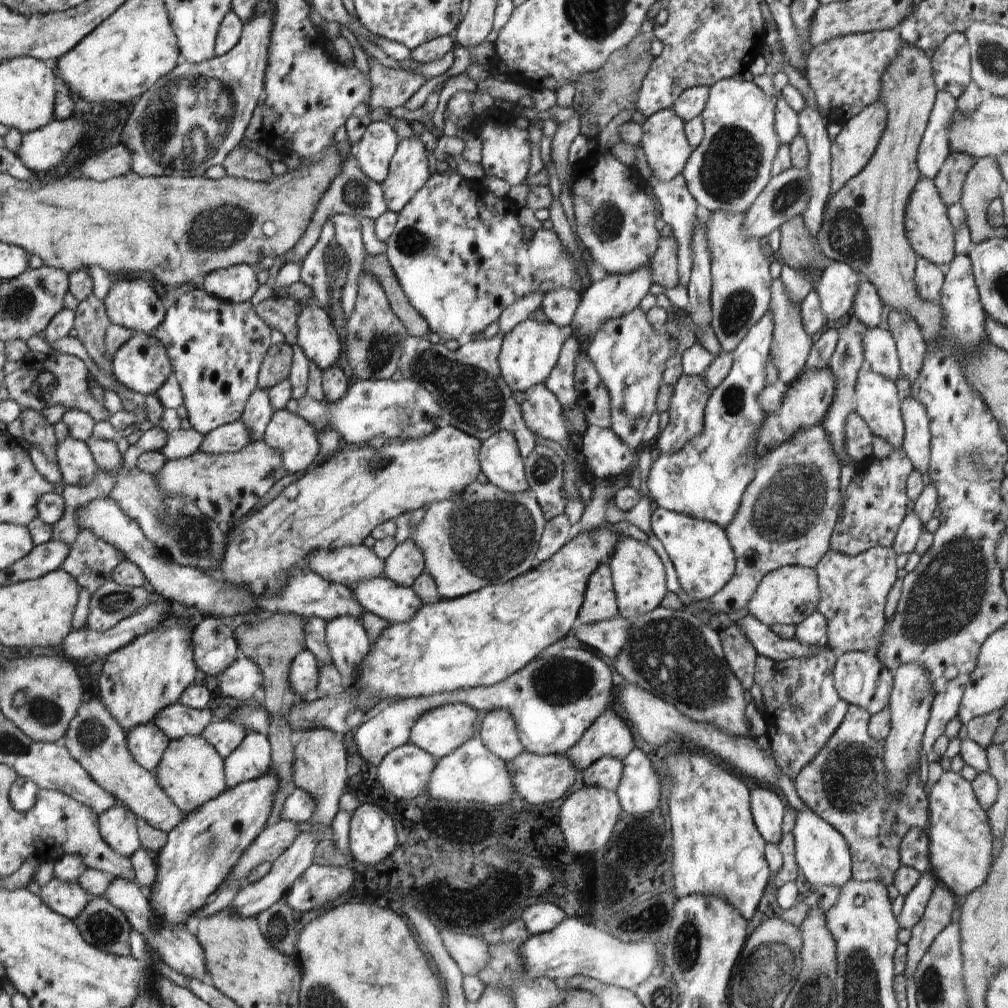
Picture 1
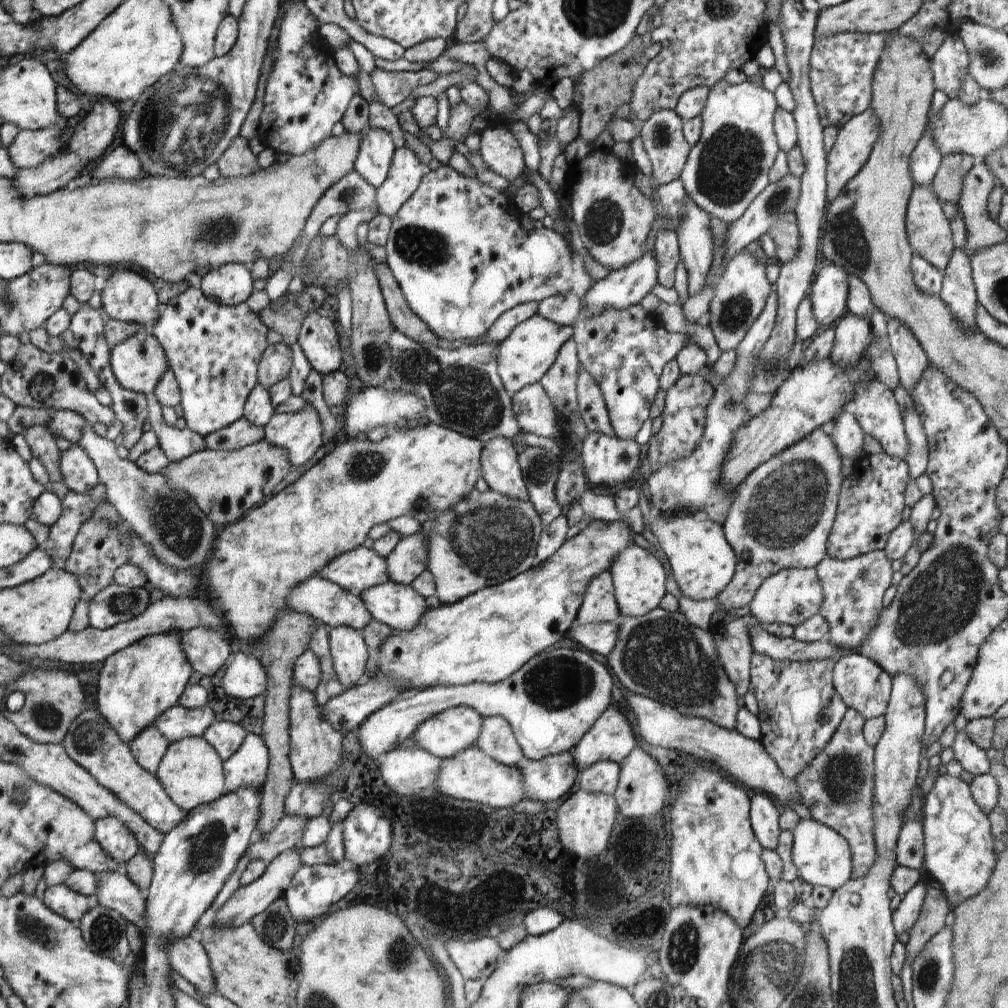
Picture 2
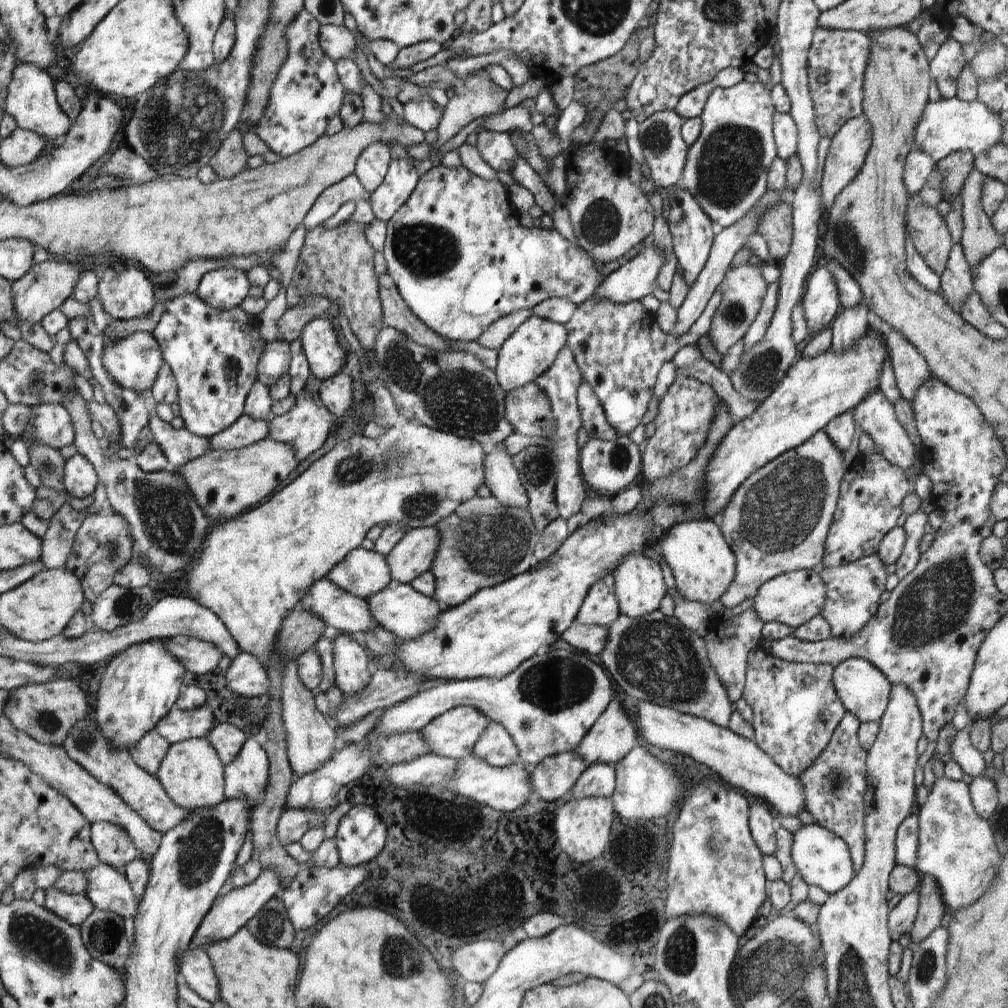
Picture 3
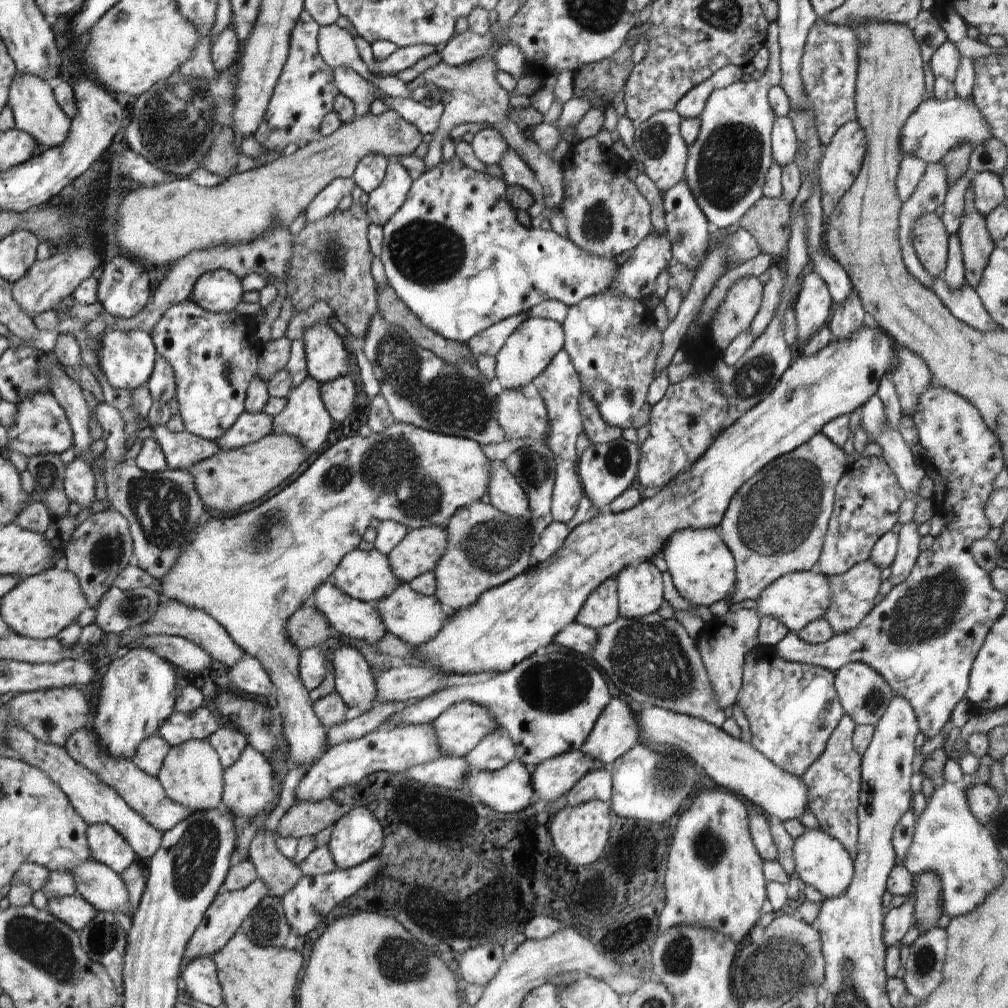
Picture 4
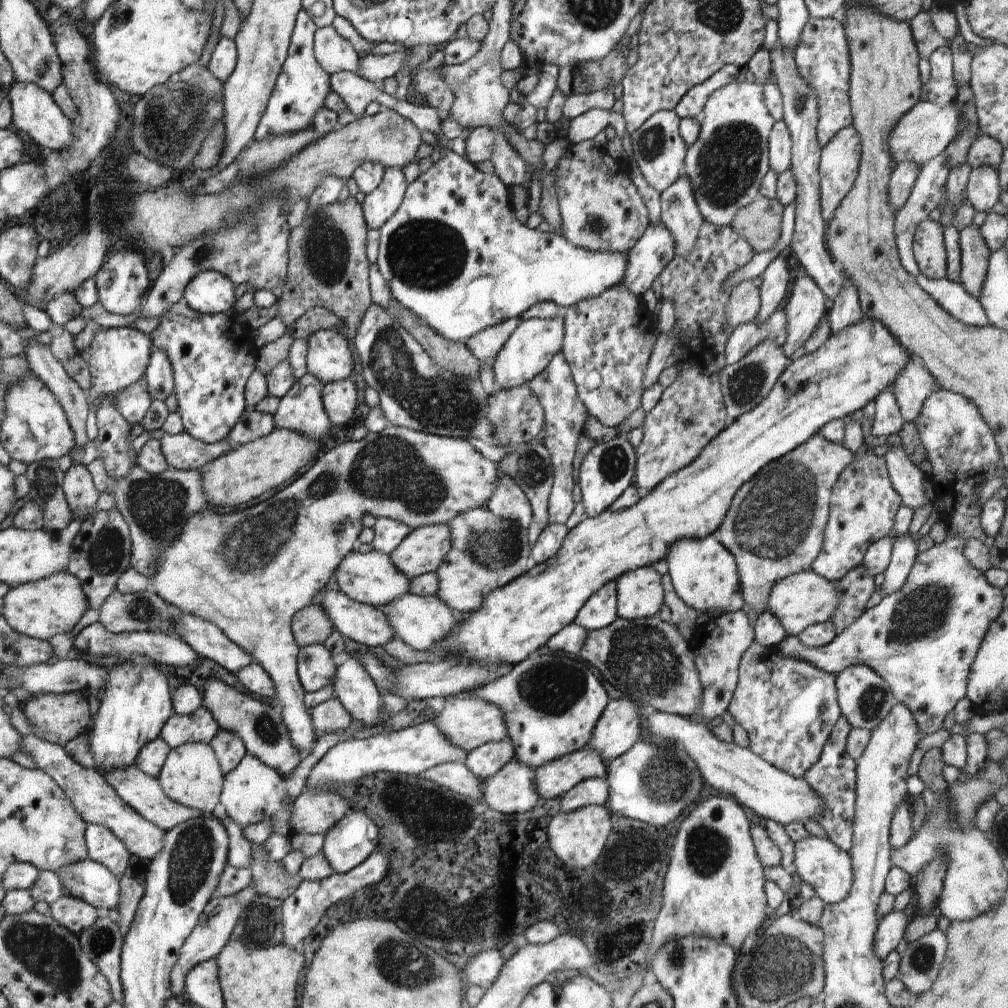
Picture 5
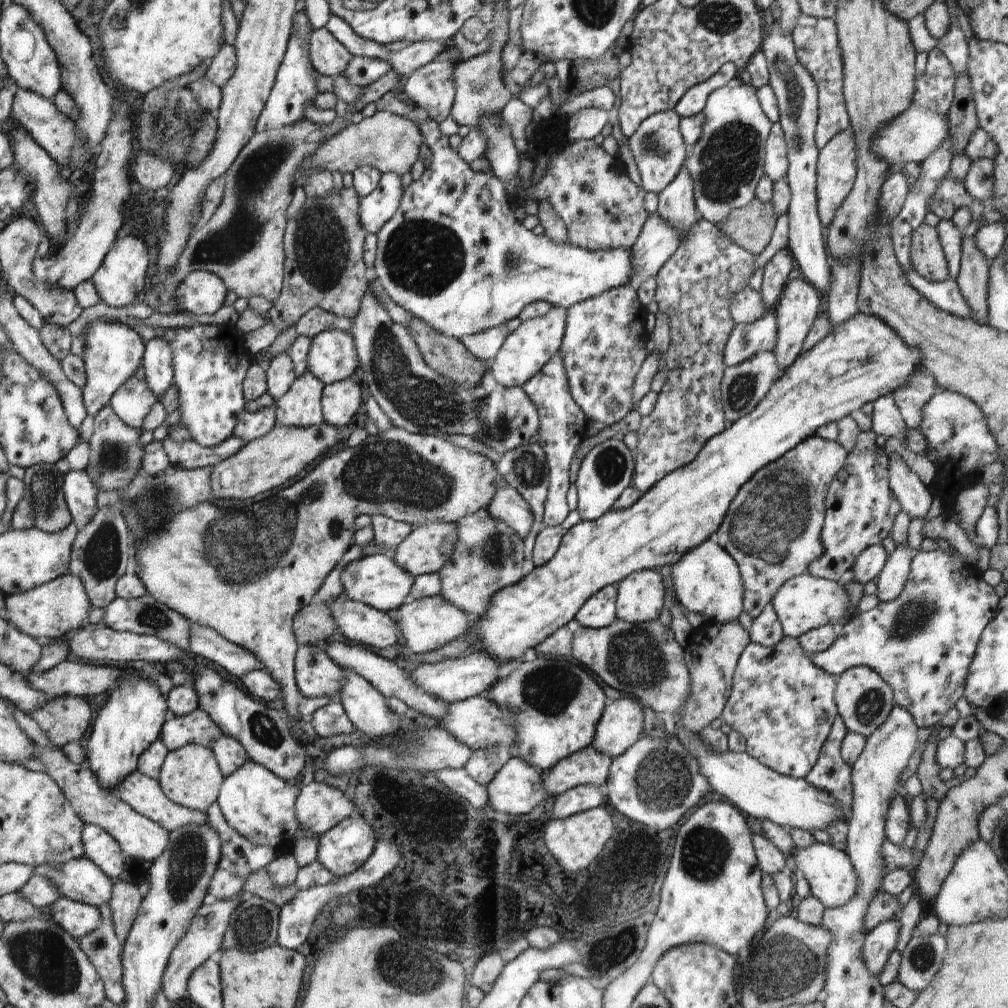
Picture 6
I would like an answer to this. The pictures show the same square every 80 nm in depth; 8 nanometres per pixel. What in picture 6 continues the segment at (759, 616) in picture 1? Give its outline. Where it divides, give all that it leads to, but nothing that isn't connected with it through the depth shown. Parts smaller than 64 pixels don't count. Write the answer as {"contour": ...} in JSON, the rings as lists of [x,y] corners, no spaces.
{"contour":[[[809,573],[786,580],[772,598],[771,606],[776,612],[784,635],[796,639],[804,632],[826,624],[832,627],[836,624],[845,625],[853,615],[842,582],[825,580]]]}

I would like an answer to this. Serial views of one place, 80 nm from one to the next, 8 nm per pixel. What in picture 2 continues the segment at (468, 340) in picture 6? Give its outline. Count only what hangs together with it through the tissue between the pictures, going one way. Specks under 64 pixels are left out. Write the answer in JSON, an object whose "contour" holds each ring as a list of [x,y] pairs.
{"contour":[[[526,302],[525,304],[518,304],[515,308],[504,312],[495,324],[488,330],[488,336],[483,337],[481,340],[485,342],[496,342],[500,345],[514,330],[518,324],[537,315],[538,302]]]}

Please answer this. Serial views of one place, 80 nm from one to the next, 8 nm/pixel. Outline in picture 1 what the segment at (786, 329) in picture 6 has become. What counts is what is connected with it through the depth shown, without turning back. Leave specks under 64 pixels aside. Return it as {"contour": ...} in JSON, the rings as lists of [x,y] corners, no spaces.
{"contour":[[[831,261],[830,266],[818,276],[814,290],[826,321],[836,321],[853,308],[859,276],[841,261]]]}

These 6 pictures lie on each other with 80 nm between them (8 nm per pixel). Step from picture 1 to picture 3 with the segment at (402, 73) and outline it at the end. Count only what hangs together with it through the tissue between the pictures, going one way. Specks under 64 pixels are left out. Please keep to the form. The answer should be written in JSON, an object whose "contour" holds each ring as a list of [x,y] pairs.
{"contour":[[[444,63],[438,66],[432,66],[432,68],[426,68],[422,72],[410,75],[407,79],[400,77],[388,77],[381,82],[381,95],[384,102],[390,102],[391,99],[396,98],[398,94],[398,88],[400,84],[404,82],[410,82],[415,86],[420,87],[432,87],[438,89],[444,89],[448,92],[452,92],[454,96],[451,96],[448,105],[443,109],[443,116],[441,117],[438,131],[438,144],[444,144],[451,138],[456,136],[465,126],[471,123],[477,118],[486,118],[486,116],[492,117],[500,112],[504,111],[504,103],[507,99],[508,91],[501,89],[490,78],[488,72],[484,69],[476,72],[476,74],[469,76],[466,80],[458,78],[454,75],[454,72],[448,72],[444,68]]]}

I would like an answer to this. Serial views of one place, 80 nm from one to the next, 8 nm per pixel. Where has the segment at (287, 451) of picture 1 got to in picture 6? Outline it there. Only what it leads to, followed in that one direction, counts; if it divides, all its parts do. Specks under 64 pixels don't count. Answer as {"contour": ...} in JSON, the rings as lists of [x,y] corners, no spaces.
{"contour":[[[309,371],[296,377],[288,392],[276,402],[276,417],[286,428],[320,428],[324,423],[322,392],[325,384]]]}

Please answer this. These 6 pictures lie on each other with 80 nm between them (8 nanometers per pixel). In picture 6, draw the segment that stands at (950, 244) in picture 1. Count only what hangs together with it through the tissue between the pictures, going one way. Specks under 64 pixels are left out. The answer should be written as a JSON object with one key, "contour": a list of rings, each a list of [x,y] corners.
{"contour":[[[923,223],[915,229],[910,257],[912,269],[922,278],[931,282],[949,279],[947,261],[936,228]]]}

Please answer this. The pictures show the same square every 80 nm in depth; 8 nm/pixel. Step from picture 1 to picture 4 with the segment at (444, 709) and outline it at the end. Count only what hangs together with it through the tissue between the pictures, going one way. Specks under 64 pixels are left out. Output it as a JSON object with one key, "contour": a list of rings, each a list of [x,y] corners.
{"contour":[[[472,702],[452,704],[431,723],[440,752],[451,757],[465,757],[490,732],[499,730],[492,713]]]}

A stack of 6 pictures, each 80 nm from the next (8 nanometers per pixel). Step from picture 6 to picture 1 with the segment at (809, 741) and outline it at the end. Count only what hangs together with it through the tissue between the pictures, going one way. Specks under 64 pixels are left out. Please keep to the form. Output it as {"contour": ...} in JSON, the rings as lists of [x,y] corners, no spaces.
{"contour":[[[830,647],[818,655],[800,659],[774,661],[757,657],[753,682],[762,691],[765,736],[779,771],[792,781],[822,751],[848,713],[849,705],[834,689],[833,669],[837,658],[838,653]]]}

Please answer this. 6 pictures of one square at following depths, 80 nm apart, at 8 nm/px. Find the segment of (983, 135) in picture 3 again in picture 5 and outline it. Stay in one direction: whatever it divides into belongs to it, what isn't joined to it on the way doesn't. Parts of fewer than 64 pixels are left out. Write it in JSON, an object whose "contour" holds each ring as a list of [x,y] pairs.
{"contour":[[[921,100],[910,112],[906,112],[898,120],[896,128],[892,130],[888,138],[888,150],[897,164],[916,162],[916,164],[924,165],[932,158],[940,156],[948,148],[948,144],[958,138],[961,130],[960,112],[956,110],[955,102],[950,102],[946,106],[938,106],[938,104]]]}

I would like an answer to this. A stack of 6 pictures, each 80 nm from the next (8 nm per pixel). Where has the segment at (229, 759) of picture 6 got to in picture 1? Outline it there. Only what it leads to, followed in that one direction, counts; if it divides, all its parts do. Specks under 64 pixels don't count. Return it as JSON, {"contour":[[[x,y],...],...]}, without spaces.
{"contour":[[[228,719],[214,720],[205,731],[202,732],[204,740],[207,740],[224,760],[246,739],[248,732],[242,725],[238,725]]]}

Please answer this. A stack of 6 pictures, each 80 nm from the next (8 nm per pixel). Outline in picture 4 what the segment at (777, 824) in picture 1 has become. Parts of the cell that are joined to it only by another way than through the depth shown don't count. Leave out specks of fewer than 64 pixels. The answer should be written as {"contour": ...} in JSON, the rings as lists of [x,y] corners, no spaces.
{"contour":[[[747,804],[749,815],[749,831],[758,854],[764,861],[776,861],[777,848],[774,844],[770,824],[766,822],[764,813],[760,812],[753,804]]]}

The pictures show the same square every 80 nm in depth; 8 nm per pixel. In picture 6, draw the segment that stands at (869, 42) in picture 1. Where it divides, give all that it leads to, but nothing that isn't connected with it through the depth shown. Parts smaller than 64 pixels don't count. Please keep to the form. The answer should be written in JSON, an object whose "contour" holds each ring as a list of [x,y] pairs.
{"contour":[[[802,14],[796,18],[796,26],[792,30],[795,54],[801,66],[806,68],[817,87],[819,116],[815,129],[815,142],[818,149],[824,148],[838,132],[851,127],[850,118],[844,101],[844,60],[838,40],[838,28],[834,19],[818,19]]]}

